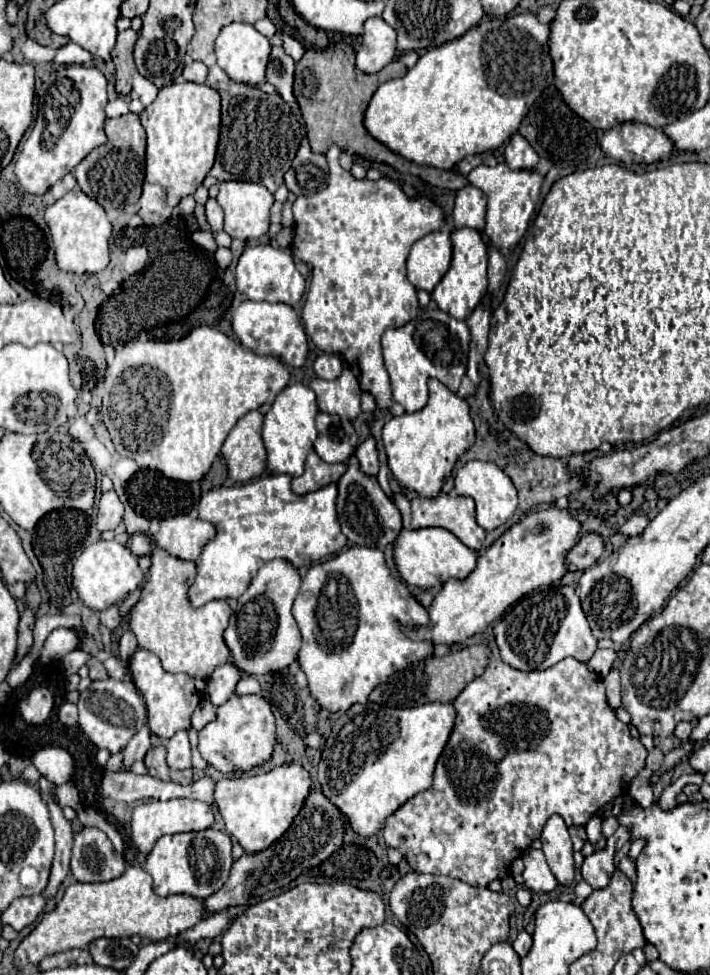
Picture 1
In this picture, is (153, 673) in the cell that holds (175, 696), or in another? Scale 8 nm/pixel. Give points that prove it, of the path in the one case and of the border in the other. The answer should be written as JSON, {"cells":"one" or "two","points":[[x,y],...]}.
{"cells":"one","points":[[171,696]]}

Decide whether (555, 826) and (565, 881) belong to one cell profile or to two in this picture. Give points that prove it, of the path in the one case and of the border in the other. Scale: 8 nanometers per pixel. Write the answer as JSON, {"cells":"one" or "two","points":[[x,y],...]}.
{"cells":"one","points":[[564,860]]}

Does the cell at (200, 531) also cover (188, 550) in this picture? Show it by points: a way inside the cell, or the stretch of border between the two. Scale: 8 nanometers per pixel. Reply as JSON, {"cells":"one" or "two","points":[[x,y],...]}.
{"cells":"one","points":[[194,542]]}

